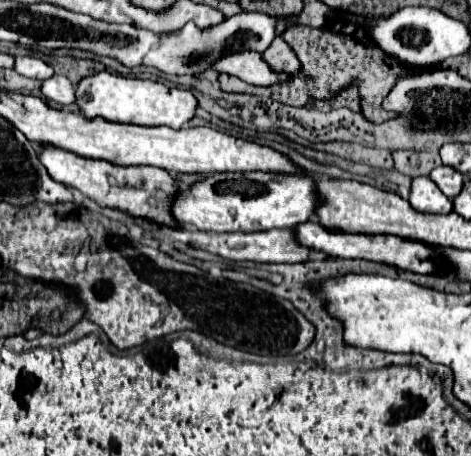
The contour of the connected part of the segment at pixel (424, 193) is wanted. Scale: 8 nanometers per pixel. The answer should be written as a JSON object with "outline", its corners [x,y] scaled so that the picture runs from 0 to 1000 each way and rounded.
{"outline":[[[879,388],[870,410],[870,450],[896,467],[955,467],[960,441],[913,397],[913,388]]]}

